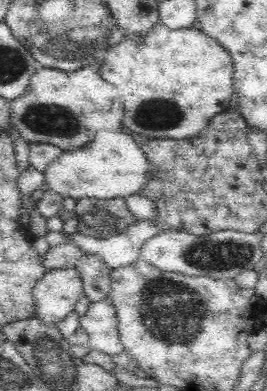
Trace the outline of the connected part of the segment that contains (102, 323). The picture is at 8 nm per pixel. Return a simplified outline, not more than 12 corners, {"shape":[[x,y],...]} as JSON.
{"shape":[[92,303],[80,318],[90,346],[111,357],[125,351],[116,308]]}

